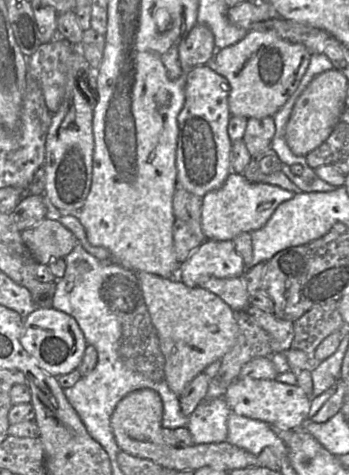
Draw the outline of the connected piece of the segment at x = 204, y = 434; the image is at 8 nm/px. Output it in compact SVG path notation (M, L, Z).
M215 398L213 400L202 401L195 410L191 413L188 419L186 428L190 431L193 439L193 443L221 443L226 441L228 428L228 417L231 413L224 398Z

